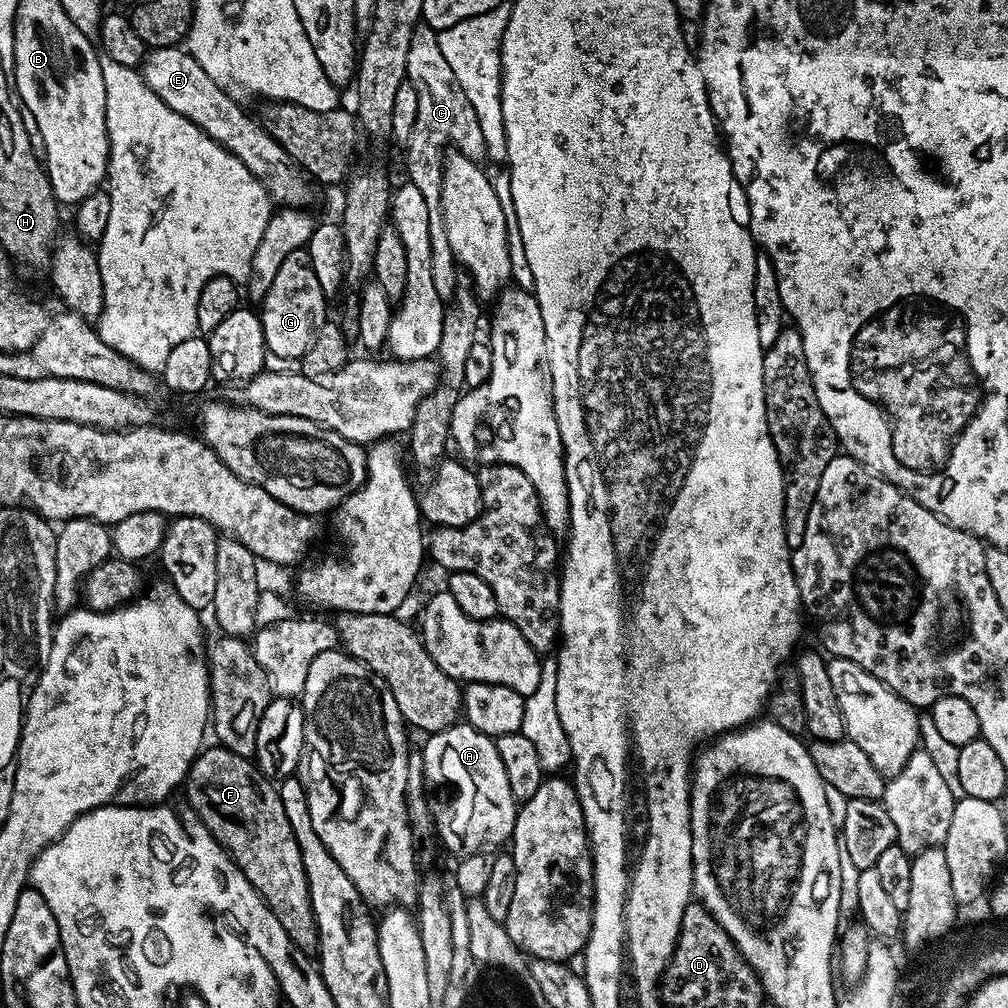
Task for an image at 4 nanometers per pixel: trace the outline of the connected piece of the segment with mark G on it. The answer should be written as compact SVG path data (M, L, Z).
M297 250L286 254L286 262L282 262L278 275L274 277L274 282L262 301L261 308L264 309L259 309L258 312L269 353L280 360L299 361L306 350L310 350L317 330L325 324L327 316L324 315L328 312L328 304L329 297L324 295L322 286L318 283L307 251Z

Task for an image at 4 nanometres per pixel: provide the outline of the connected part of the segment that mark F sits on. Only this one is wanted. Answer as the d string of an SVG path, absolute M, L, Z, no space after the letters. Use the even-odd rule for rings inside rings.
M223 746L215 747L205 747L188 772L186 789L188 788L188 802L196 811L193 812L195 819L203 822L206 830L210 830L213 838L230 853L232 861L239 866L242 874L246 874L254 890L260 892L266 906L274 912L293 943L307 954L315 953L320 947L320 939L310 902L306 866L302 866L300 843L290 826L290 818L286 818L286 810L282 810L282 798L277 785L261 774L249 757L234 754Z

